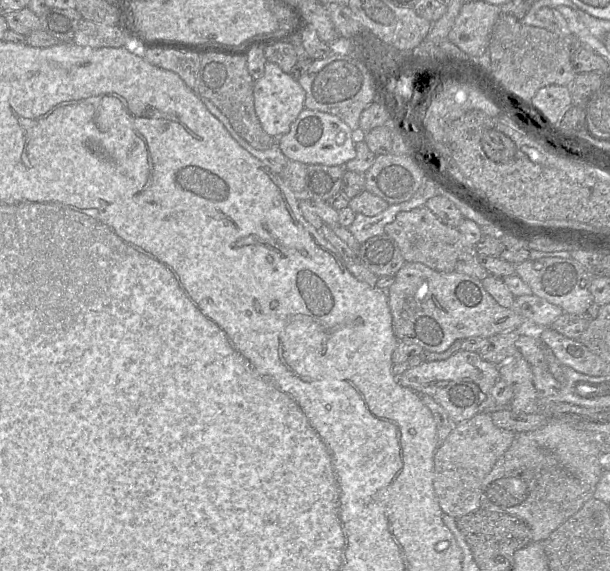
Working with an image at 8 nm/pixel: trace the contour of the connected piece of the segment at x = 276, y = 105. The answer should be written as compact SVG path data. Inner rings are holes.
M267 61L261 78L254 82L254 108L264 131L274 138L286 134L291 124L305 108L305 91L292 74Z

